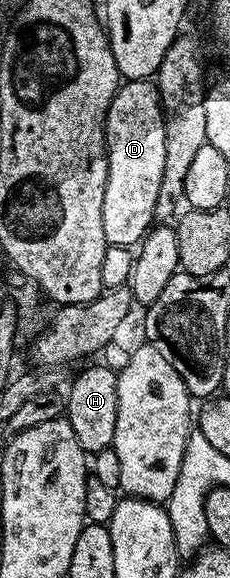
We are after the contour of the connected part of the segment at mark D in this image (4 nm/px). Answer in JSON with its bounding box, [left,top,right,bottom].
[102,79,166,249]

